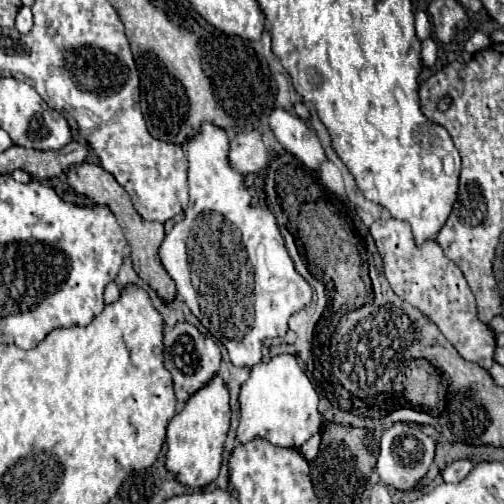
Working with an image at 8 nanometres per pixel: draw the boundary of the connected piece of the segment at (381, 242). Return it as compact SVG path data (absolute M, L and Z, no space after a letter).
M392 216L378 218L370 226L370 234L382 256L386 280L390 282L392 290L402 300L410 302L422 314L426 314L440 328L440 332L454 344L462 358L476 362L478 366L488 370L494 364L494 332L486 324L478 322L476 300L470 292L470 286L464 280L462 270L444 256L442 248L434 240L416 246L410 224L406 220L396 220Z

